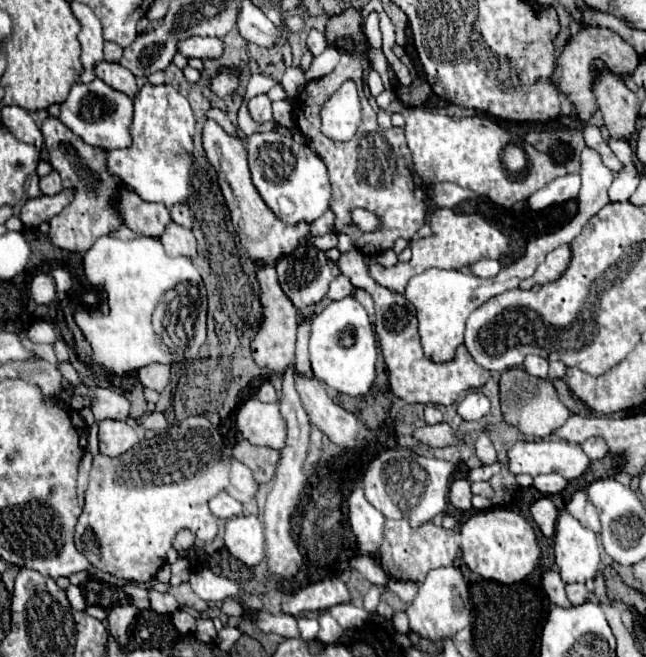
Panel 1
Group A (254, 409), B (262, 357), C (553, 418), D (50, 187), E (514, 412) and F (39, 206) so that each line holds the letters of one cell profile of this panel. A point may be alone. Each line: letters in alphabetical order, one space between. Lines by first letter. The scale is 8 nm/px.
A
B
C E
D
F

